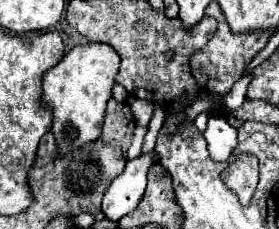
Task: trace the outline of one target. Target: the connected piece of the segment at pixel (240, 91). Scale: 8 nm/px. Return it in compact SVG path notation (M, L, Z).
M246 73L246 75L232 87L232 91L222 97L222 103L236 103L236 107L240 107L240 105L244 103L244 99L246 99L246 87L248 87L250 81L252 81L252 73Z

